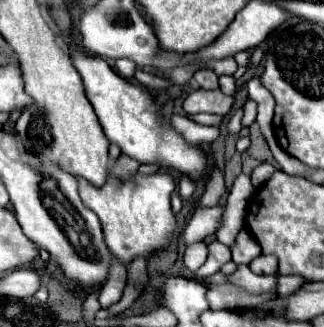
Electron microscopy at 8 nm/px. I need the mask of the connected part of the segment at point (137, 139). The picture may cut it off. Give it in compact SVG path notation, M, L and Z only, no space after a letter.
M80 48L70 52L76 70L84 80L84 90L94 106L94 112L104 128L104 134L110 142L116 142L124 154L136 158L142 164L160 164L164 170L172 170L178 174L188 174L190 178L198 178L208 170L206 154L202 148L190 148L184 138L160 116L160 110L154 106L150 94L118 76L106 60L90 58L90 54L82 52Z

